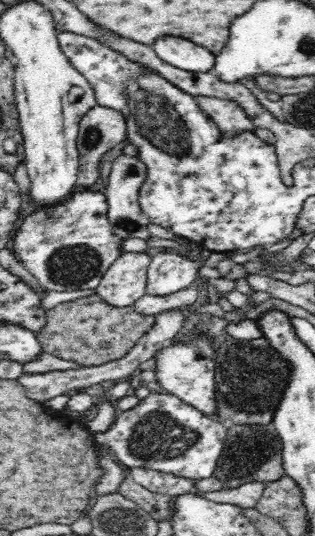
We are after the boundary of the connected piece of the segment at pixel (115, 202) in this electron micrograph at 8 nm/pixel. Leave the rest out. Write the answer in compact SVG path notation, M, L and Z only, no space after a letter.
M119 156L112 163L112 168L108 176L107 188L104 195L107 197L105 205L108 212L108 221L112 229L112 233L116 236L124 238L143 238L146 240L151 236L147 231L147 225L150 223L148 217L144 214L139 206L138 194L139 186L143 184L145 177L144 165L136 156Z

